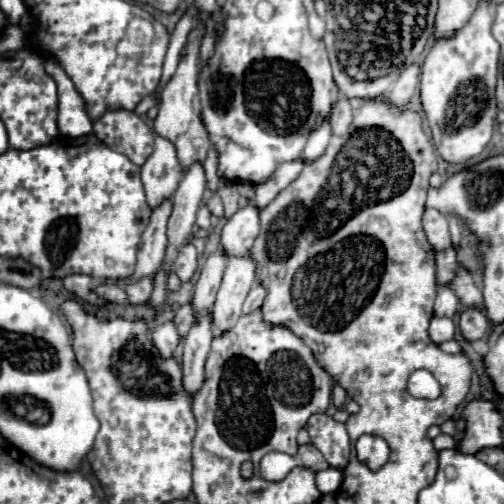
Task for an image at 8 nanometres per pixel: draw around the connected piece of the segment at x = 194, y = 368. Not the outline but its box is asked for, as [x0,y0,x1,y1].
[182,317,214,397]

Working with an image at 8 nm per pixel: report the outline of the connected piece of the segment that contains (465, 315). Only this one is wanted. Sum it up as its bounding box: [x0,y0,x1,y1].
[458,309,490,341]

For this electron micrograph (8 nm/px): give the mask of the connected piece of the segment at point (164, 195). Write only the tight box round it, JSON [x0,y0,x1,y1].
[140,136,182,209]

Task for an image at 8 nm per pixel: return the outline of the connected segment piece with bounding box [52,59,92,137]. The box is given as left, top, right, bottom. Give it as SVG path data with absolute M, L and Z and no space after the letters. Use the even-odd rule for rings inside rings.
M56 59L52 61L52 77L58 85L58 95L60 95L58 131L66 137L88 135L92 131L92 121L84 113L84 101L80 101L80 95L76 93L72 81L56 63Z

